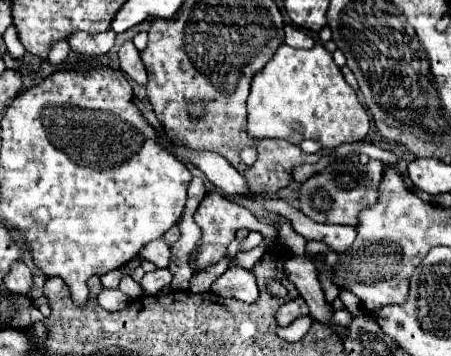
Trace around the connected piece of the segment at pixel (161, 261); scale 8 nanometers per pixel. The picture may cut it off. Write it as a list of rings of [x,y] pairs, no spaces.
[[[163,238],[155,240],[155,242],[149,242],[141,252],[139,252],[139,258],[145,258],[149,262],[153,262],[157,268],[167,268],[169,266],[169,246],[165,244]]]

